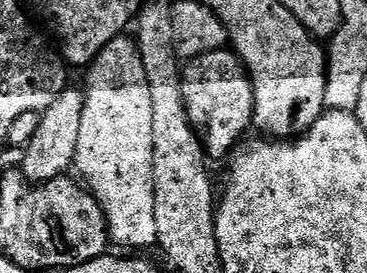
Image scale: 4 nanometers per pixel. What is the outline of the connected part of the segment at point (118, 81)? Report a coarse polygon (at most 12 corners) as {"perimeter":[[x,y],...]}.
{"perimeter":[[133,40],[89,66],[74,165],[123,250],[157,246],[152,91]]}

